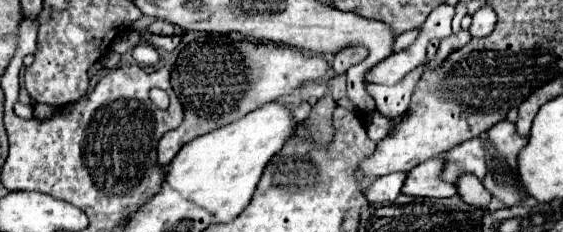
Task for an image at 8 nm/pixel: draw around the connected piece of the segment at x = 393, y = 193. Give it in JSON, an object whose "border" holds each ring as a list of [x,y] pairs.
{"border":[[[391,173],[391,175],[383,175],[379,179],[373,181],[373,185],[365,191],[365,199],[375,205],[375,203],[393,203],[395,197],[401,193],[403,181],[405,181],[405,173]]]}

